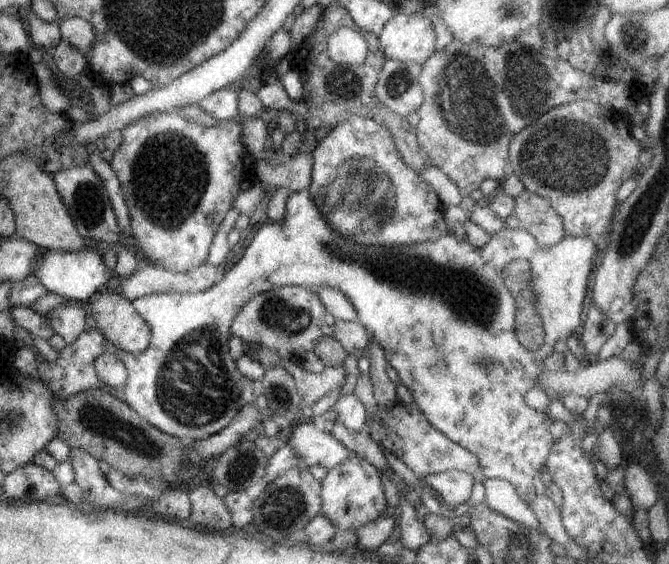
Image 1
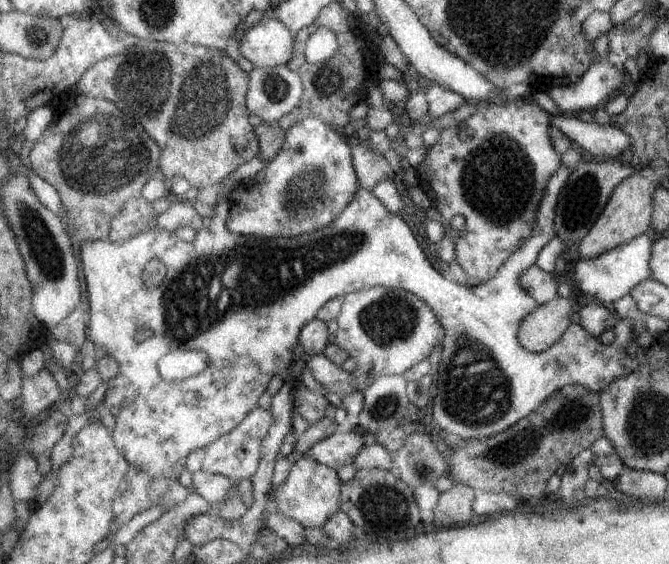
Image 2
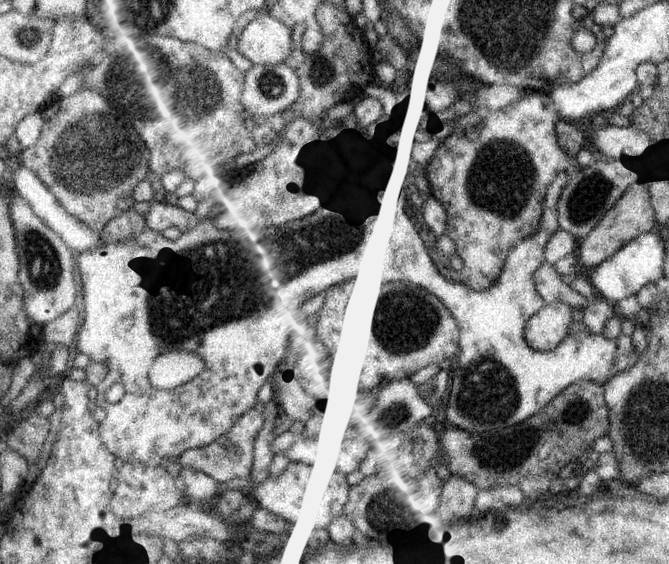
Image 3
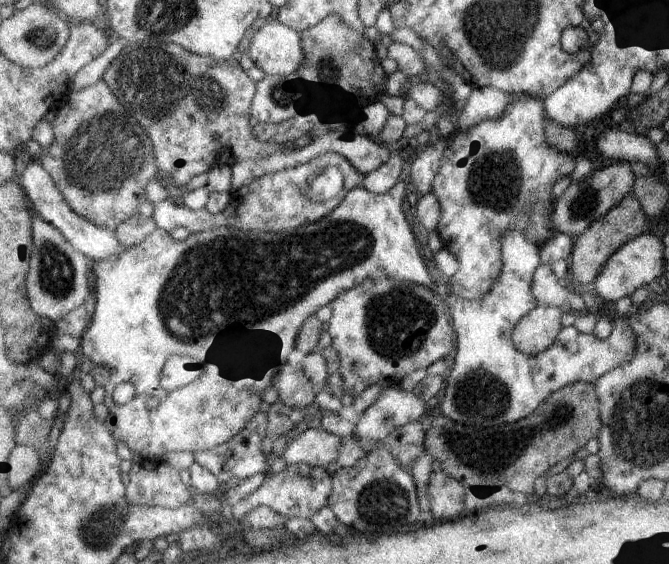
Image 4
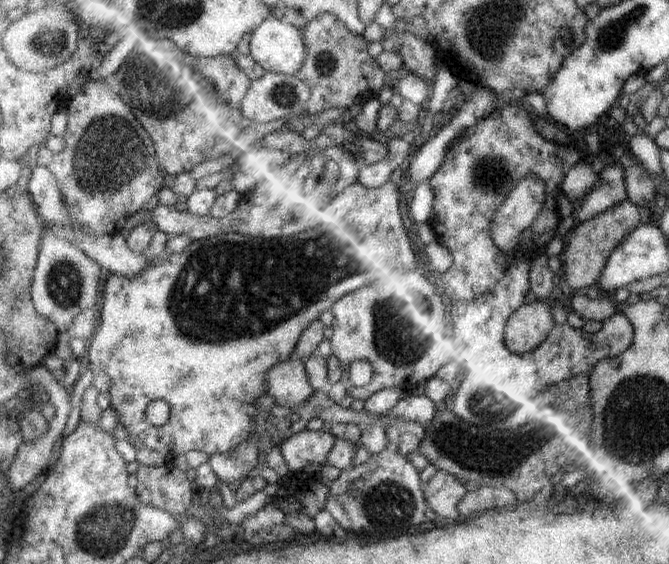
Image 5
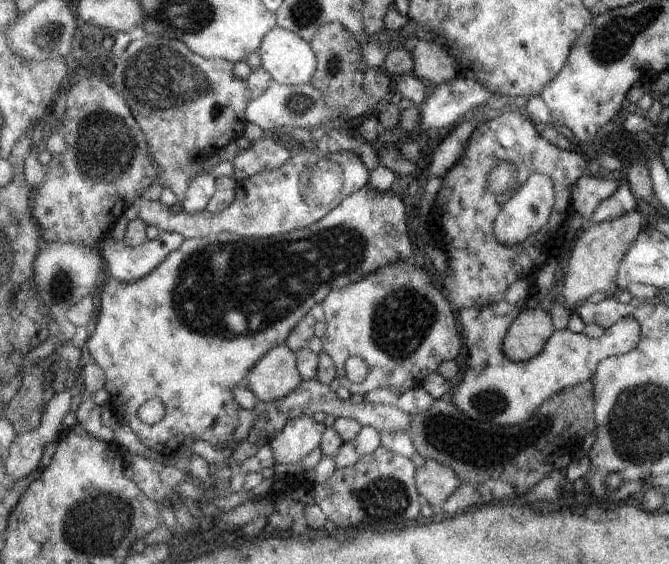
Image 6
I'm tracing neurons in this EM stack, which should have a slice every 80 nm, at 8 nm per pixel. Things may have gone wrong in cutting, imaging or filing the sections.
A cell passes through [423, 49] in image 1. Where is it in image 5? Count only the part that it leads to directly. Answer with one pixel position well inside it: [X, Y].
[278, 48]

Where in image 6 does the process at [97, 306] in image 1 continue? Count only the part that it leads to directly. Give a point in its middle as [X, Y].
[528, 338]

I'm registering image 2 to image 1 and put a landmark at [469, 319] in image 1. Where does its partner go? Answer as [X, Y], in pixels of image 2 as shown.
[199, 319]

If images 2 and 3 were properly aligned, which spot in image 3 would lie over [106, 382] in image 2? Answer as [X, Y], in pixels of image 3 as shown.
[98, 383]

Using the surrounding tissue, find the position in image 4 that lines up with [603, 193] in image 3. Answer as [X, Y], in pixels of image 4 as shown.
[597, 194]

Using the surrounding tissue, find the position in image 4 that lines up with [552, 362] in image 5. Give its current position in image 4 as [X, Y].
[557, 366]

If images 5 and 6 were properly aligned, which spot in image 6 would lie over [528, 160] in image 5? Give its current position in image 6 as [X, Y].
[533, 164]

